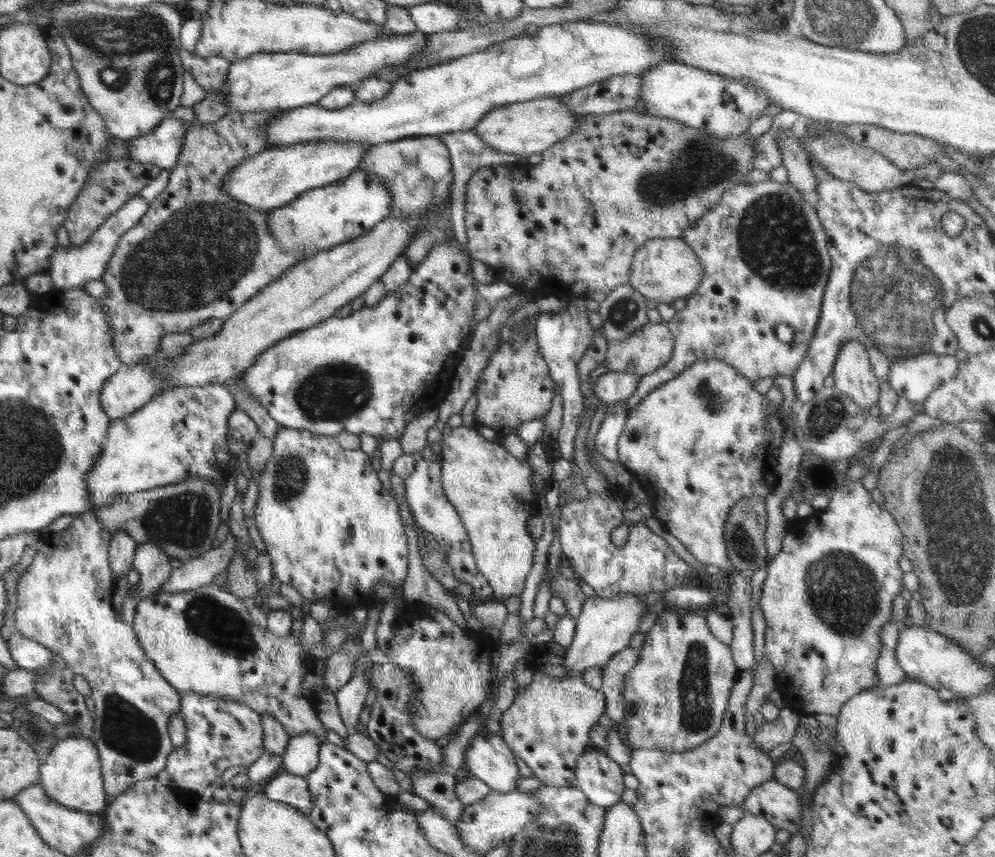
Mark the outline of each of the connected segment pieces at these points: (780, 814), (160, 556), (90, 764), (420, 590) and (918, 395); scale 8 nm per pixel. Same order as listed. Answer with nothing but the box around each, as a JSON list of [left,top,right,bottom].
[[744,779,801,833],[123,543,174,626],[38,737,106,813],[402,521,468,630],[889,354,960,403]]

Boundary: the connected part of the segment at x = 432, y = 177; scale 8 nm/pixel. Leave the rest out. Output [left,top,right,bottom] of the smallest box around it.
[359,135,454,218]

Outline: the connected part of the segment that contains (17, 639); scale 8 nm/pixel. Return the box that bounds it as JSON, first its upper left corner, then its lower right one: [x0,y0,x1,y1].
[7,633,53,670]

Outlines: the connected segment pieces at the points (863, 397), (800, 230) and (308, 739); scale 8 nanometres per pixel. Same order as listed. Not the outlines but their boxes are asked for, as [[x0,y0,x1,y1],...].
[[832,341,880,409],[626,177,831,412],[282,732,323,776]]

